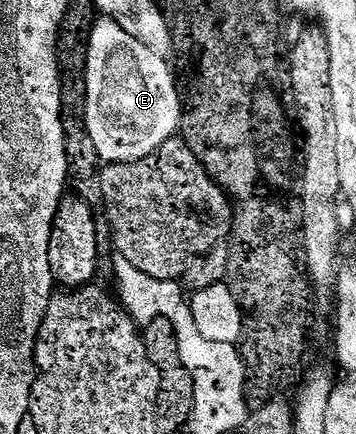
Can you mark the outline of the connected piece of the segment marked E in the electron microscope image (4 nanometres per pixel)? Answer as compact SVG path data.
M104 16L98 19L89 30L89 55L84 77L87 82L85 126L102 163L134 162L154 154L167 139L182 129L183 94L177 91L177 82L158 51L147 48L139 39L131 36L122 23Z

